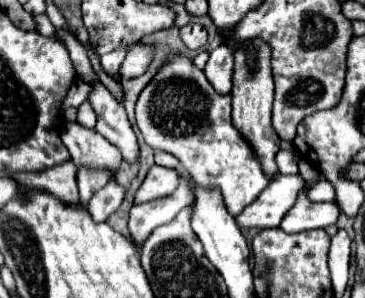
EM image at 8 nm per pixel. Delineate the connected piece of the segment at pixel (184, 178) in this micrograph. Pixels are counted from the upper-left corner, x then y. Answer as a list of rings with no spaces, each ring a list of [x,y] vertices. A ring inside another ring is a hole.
[[[181,175],[179,187],[171,195],[165,195],[149,203],[135,205],[129,217],[129,231],[133,235],[133,241],[141,245],[155,227],[169,223],[183,207],[191,205],[193,193],[195,193],[193,187],[195,187],[193,179],[189,175]]]

